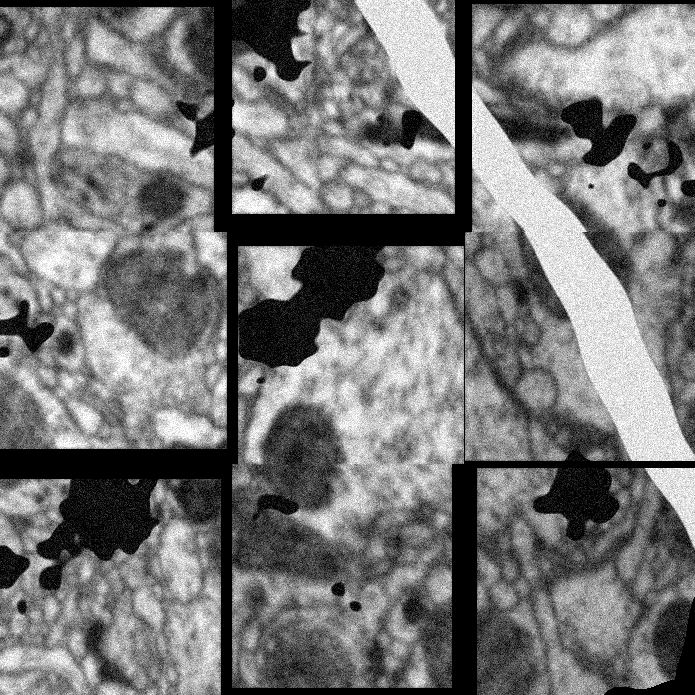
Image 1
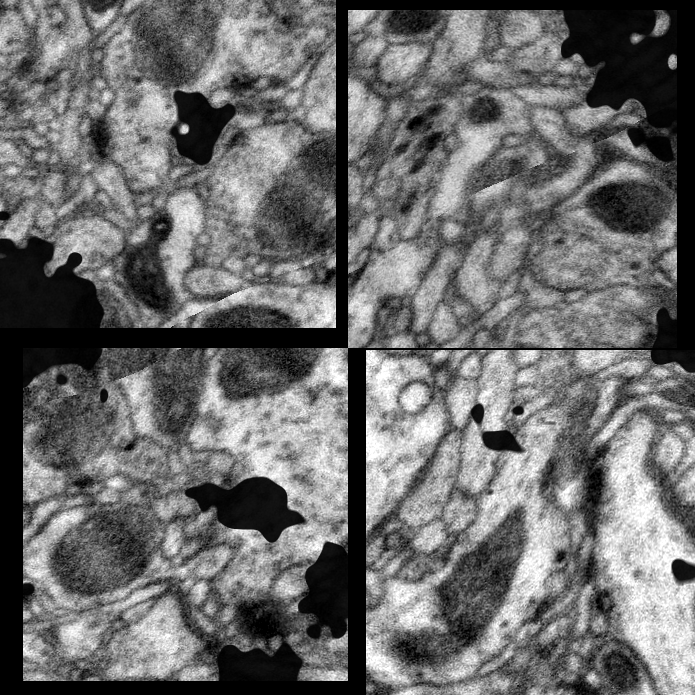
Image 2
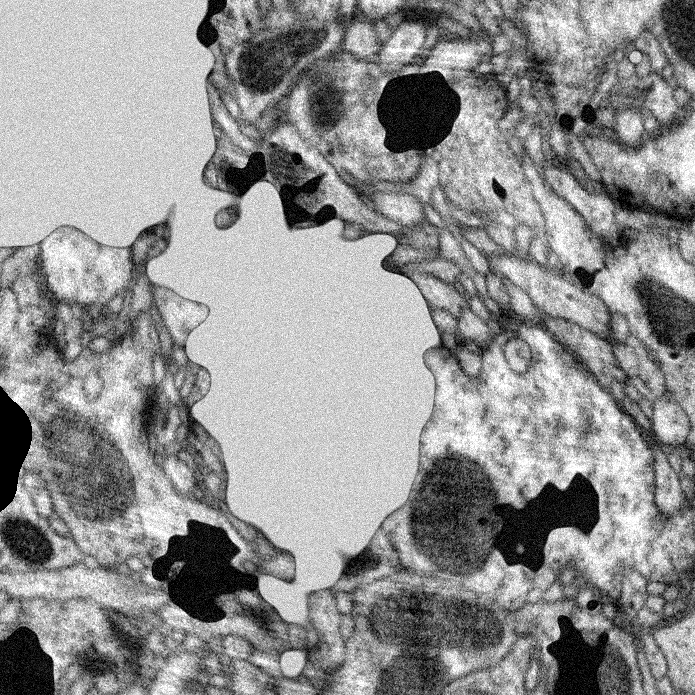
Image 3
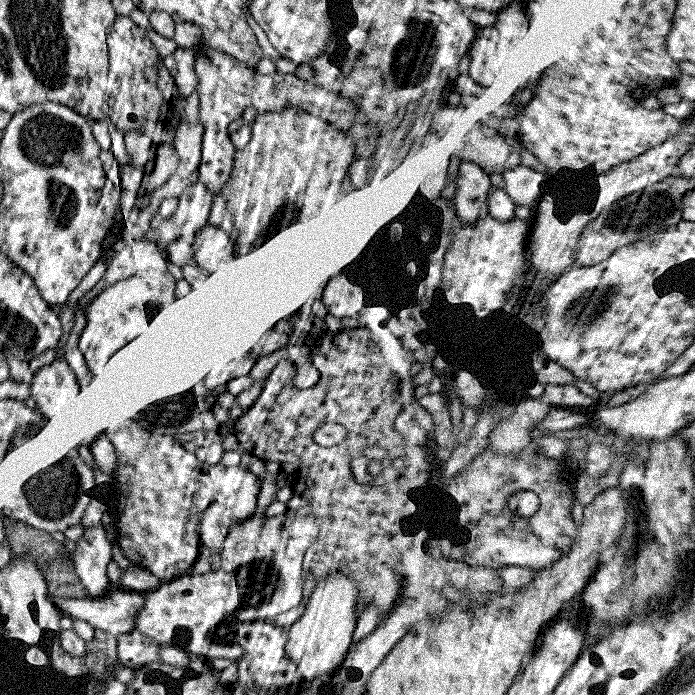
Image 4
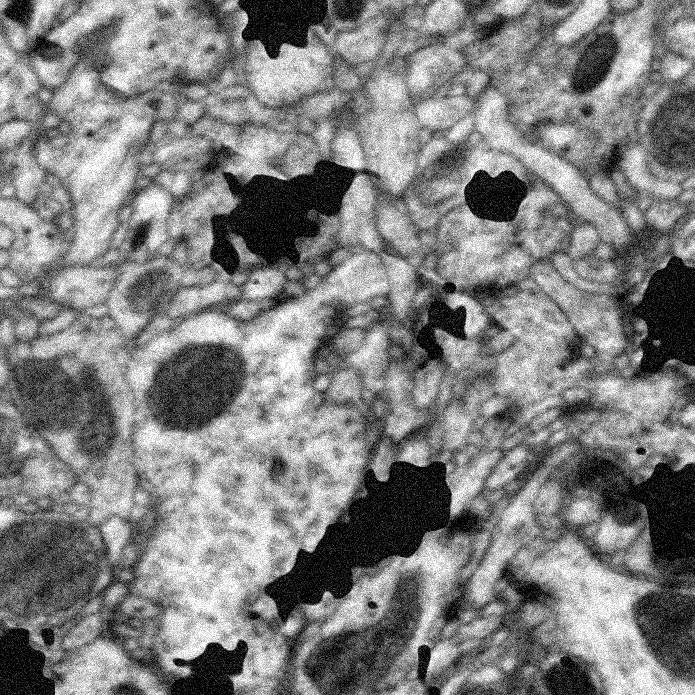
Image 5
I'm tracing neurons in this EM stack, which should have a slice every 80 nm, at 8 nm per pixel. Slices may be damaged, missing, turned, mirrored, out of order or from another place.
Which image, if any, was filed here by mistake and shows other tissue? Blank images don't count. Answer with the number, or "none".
4

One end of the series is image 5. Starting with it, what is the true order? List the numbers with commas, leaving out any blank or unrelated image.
5, 3, 2, 1

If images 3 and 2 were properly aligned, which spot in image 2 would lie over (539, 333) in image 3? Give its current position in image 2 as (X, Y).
(441, 424)

